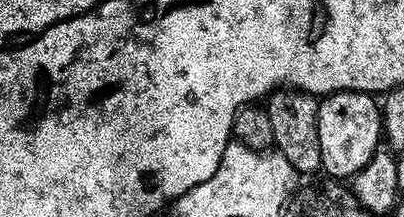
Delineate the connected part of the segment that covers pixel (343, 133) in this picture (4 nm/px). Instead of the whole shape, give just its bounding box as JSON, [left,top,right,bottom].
[317,91,383,180]

